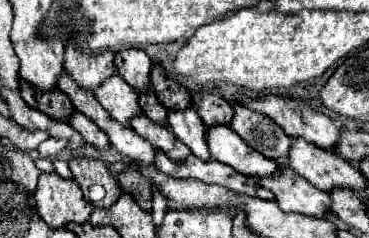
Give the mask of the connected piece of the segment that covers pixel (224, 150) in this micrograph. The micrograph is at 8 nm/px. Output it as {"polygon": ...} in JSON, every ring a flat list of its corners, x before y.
{"polygon":[[213,126,207,128,205,134,211,156,245,176,273,176,273,172,279,168,277,162,261,156,259,152,253,152,253,148,249,148,229,126]]}

